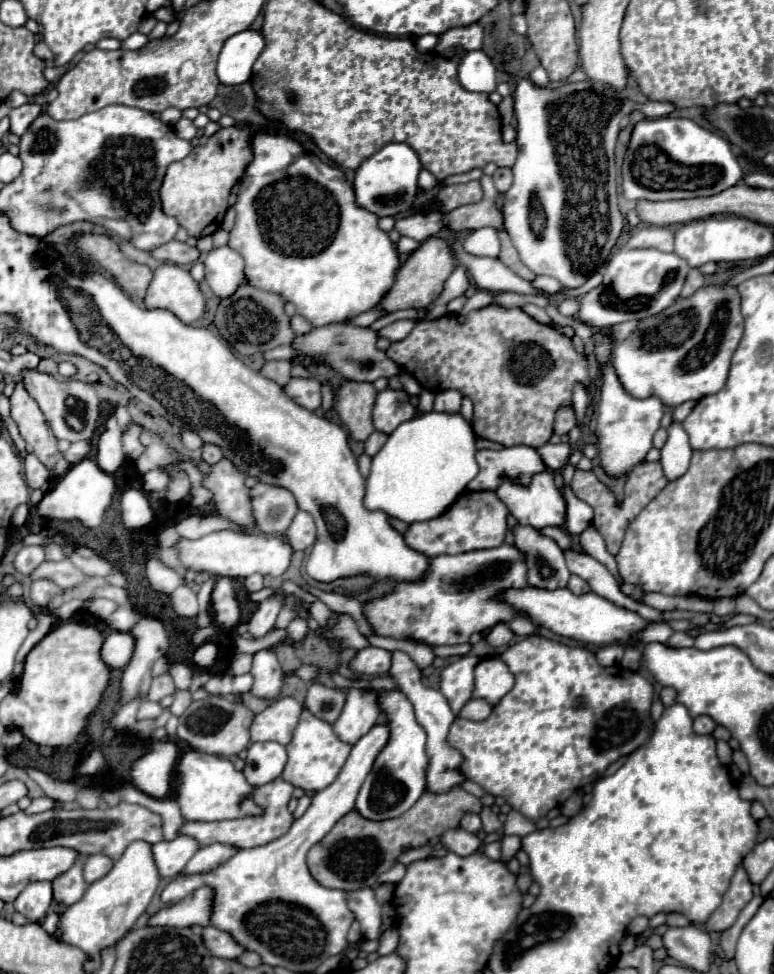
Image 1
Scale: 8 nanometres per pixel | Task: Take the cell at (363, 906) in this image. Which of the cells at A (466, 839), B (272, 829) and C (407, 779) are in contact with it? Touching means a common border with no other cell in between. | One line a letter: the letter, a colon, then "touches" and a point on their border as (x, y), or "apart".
A: apart
B: apart
C: apart

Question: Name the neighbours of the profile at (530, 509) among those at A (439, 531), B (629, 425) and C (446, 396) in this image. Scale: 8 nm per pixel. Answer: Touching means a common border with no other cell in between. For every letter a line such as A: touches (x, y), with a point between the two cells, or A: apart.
A: touches (501, 501)
B: apart
C: apart

